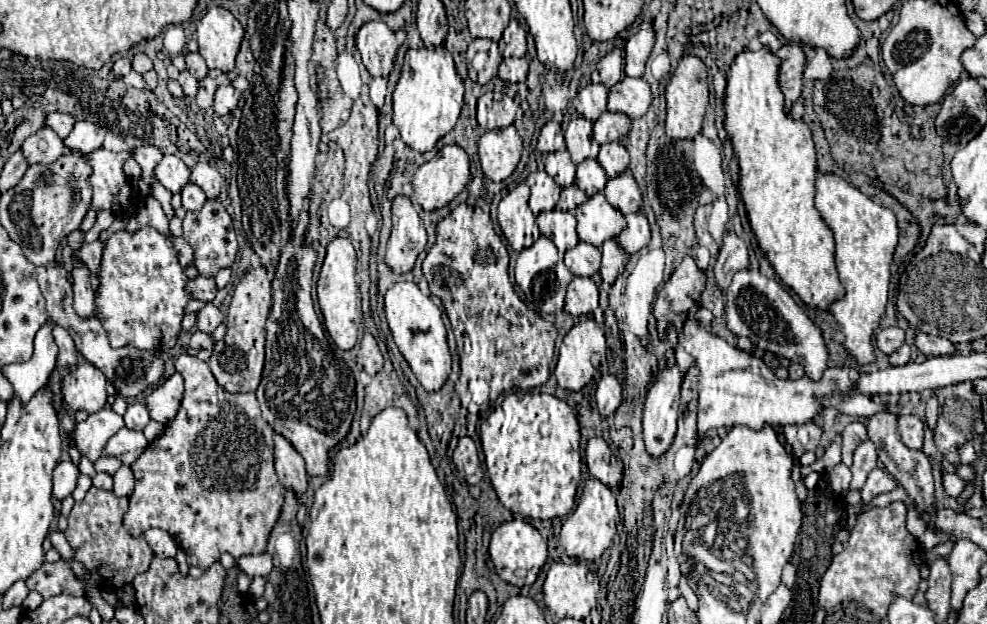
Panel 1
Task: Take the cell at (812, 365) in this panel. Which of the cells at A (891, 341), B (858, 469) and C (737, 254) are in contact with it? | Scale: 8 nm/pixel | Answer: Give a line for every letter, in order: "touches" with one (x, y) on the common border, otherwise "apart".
A: apart
B: apart
C: touches (733, 277)

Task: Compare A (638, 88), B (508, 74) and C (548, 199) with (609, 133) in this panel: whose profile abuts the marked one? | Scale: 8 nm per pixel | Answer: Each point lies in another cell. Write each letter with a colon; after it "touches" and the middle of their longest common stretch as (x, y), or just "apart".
A: touches (619, 112)
B: apart
C: apart

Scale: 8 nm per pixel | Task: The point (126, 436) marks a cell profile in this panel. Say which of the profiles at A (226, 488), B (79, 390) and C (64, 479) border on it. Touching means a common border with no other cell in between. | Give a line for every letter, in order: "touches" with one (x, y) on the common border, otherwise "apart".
A: touches (139, 455)
B: apart
C: apart

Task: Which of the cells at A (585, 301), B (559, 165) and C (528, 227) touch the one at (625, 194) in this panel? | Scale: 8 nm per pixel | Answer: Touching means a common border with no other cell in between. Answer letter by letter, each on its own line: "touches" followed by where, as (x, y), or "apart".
A: apart
B: apart
C: apart

